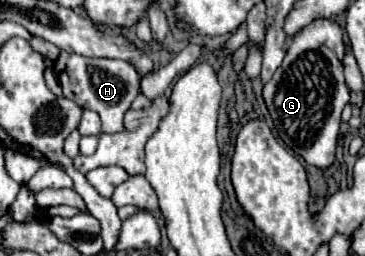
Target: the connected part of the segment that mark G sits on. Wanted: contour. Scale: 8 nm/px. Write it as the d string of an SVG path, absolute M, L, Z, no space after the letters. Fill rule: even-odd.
M315 20L289 40L283 64L263 86L263 100L279 138L317 168L327 168L335 162L341 110L349 102L349 88L343 78L343 56L343 30L335 20Z

